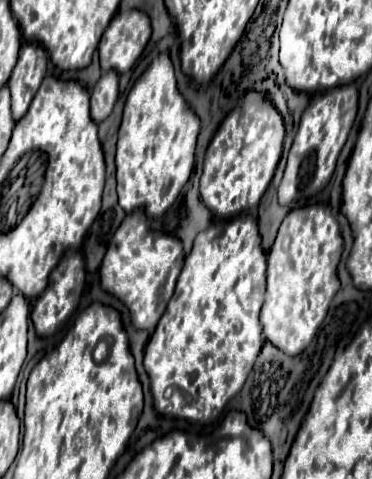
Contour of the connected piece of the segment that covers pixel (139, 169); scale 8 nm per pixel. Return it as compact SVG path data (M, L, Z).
M163 51L133 83L123 105L115 165L119 205L127 213L133 209L145 209L149 217L161 217L173 205L193 171L199 131L201 121L179 93L173 63L169 53Z

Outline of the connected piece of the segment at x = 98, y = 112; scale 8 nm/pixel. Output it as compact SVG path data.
M111 69L109 73L103 73L95 87L91 89L91 117L95 123L101 123L111 111L119 95L119 81L117 73Z

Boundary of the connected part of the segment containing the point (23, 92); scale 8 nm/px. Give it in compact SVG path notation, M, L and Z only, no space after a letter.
M23 43L19 51L19 61L11 73L9 89L11 89L11 111L13 119L19 121L37 93L47 67L47 53L43 45L37 43Z

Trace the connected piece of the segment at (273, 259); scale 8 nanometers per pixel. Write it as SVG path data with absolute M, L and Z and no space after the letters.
M329 205L291 209L269 249L267 291L261 307L263 335L287 355L301 353L323 323L329 303L339 289L337 265L343 251L343 235Z

